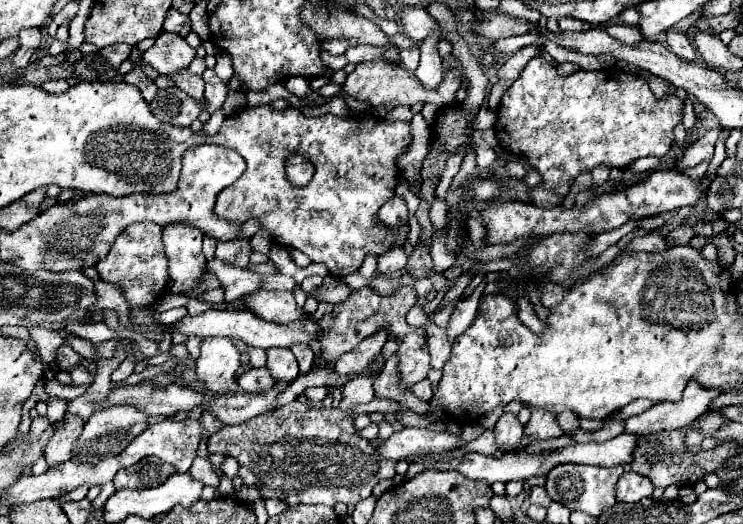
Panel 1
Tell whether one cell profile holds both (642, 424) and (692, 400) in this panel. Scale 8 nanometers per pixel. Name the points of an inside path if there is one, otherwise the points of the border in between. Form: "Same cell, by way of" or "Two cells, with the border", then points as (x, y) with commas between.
Same cell, by way of (665, 410)

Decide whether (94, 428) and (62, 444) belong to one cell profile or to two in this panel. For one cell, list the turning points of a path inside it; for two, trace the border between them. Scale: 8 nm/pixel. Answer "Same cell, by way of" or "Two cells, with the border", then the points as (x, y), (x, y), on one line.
Two cells, with the border (72, 459), (72, 448), (75, 446), (76, 440), (78, 439), (78, 436), (80, 436), (85, 423)

